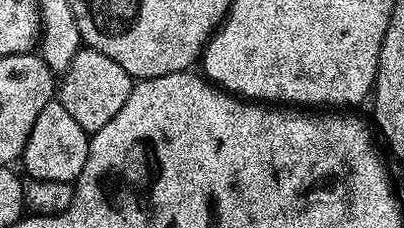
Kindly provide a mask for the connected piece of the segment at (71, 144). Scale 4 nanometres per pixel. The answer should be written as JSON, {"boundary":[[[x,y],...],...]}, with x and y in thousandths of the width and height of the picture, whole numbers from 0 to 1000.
{"boundary":[[[136,430],[99,482],[99,504],[89,513],[89,553],[79,553],[79,588],[69,588],[69,623],[59,640],[50,689],[50,719],[64,732],[62,768],[77,789],[116,789],[119,798],[183,798],[191,794],[198,746],[208,746],[208,711],[218,711],[218,658],[223,654],[223,596],[158,482],[151,434]]]}

